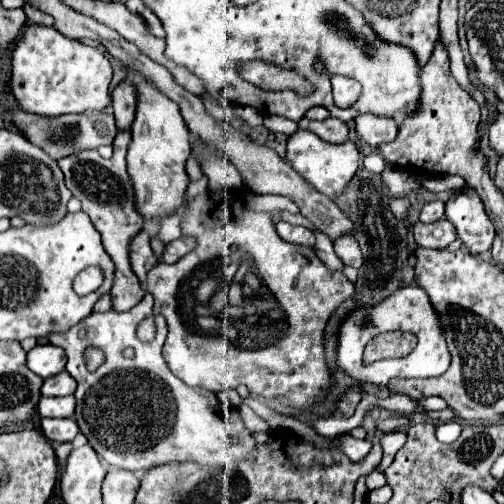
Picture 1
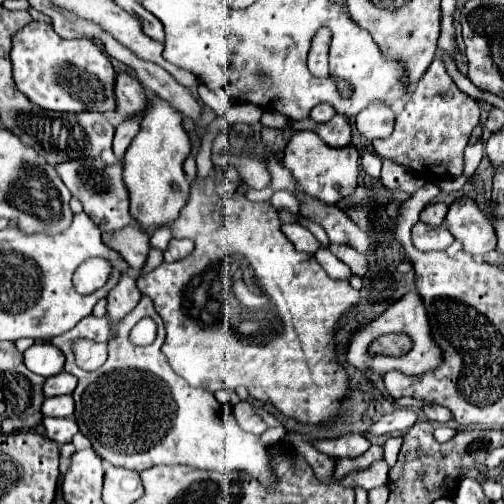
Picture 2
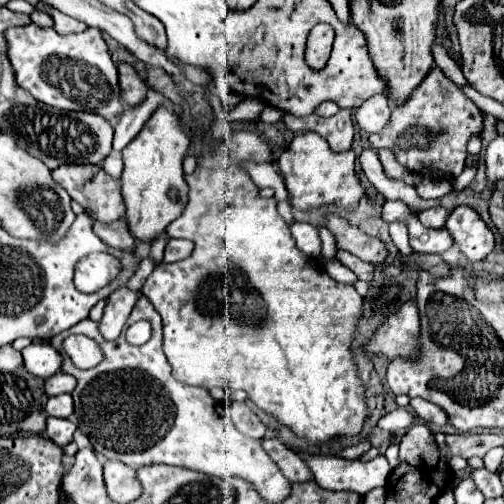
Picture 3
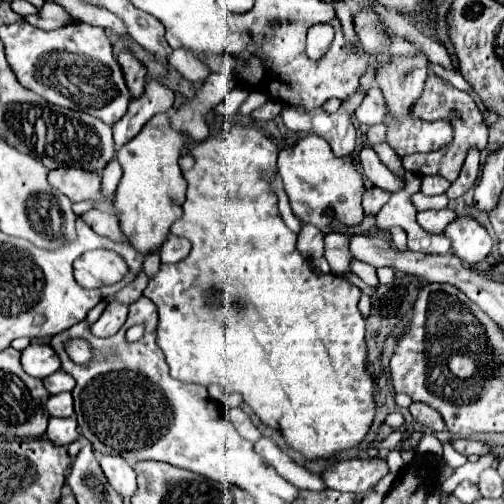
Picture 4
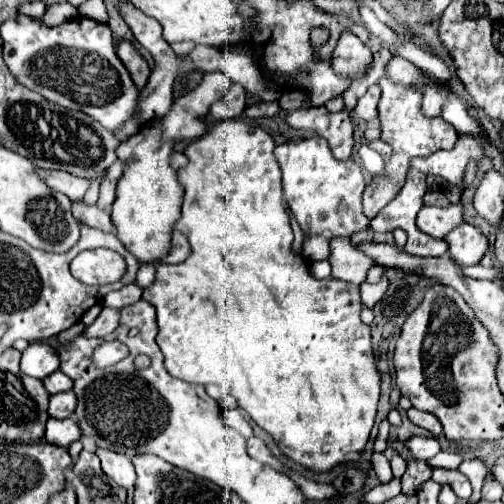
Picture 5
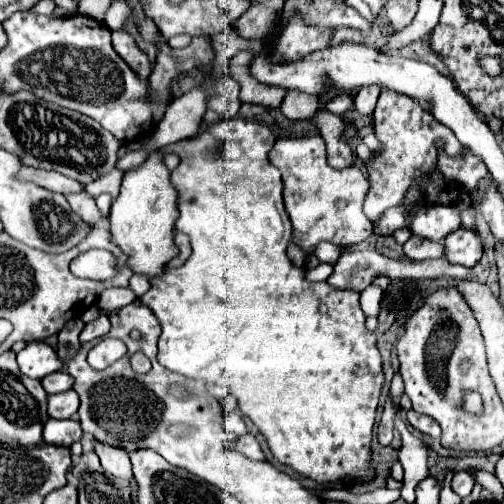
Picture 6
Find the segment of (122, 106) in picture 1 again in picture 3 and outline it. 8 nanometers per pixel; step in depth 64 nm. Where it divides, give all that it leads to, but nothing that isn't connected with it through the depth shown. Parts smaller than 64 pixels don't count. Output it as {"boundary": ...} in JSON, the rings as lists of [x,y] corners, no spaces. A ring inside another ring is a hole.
{"boundary":[[[126,62],[118,64],[118,72],[120,72],[120,88],[122,88],[124,102],[130,106],[140,104],[148,92],[146,82],[140,78],[140,74],[134,70],[134,66],[130,66]]]}

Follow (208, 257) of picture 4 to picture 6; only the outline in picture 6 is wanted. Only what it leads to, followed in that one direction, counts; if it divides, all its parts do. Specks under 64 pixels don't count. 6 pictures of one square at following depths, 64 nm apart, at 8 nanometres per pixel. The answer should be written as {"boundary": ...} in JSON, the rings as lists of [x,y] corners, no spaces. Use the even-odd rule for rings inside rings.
{"boundary":[[[230,118],[222,120],[218,124],[208,126],[204,132],[178,140],[176,144],[170,144],[162,148],[162,152],[172,152],[180,158],[180,164],[170,174],[170,182],[178,192],[178,220],[176,230],[188,234],[192,247],[192,256],[186,260],[182,268],[166,268],[164,276],[160,280],[152,280],[150,290],[140,298],[144,306],[148,306],[156,318],[162,324],[162,334],[158,340],[158,362],[182,376],[188,378],[200,378],[206,382],[216,382],[220,386],[226,386],[230,394],[236,396],[238,408],[244,416],[248,416],[256,428],[262,432],[262,436],[268,442],[270,452],[280,464],[286,464],[294,468],[298,474],[318,482],[318,484],[366,484],[376,478],[376,470],[372,468],[372,428],[376,420],[376,408],[380,390],[384,384],[384,372],[382,372],[382,356],[376,348],[376,336],[366,330],[364,322],[366,316],[360,310],[360,294],[358,292],[336,292],[326,282],[308,282],[304,278],[304,268],[296,268],[290,264],[286,256],[286,246],[292,240],[292,226],[288,222],[288,214],[284,210],[282,202],[282,178],[280,170],[274,168],[268,162],[268,152],[272,150],[276,142],[276,136],[272,130],[260,122],[244,122],[242,118]]]}

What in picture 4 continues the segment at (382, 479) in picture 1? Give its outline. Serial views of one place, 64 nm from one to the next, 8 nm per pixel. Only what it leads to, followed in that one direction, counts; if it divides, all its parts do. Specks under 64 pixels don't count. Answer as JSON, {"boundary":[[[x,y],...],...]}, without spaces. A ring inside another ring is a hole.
{"boundary":[[[340,460],[324,470],[322,480],[329,489],[364,494],[388,474],[386,460]]]}

